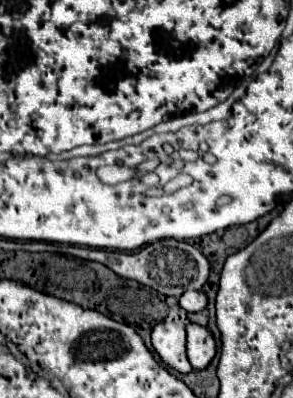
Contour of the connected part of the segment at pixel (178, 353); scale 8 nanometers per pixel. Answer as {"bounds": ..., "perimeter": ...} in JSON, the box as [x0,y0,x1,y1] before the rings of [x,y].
{"bounds":[151,321,191,373],"perimeter":[[[163,321],[157,323],[153,333],[151,333],[151,343],[155,353],[161,357],[161,361],[179,373],[191,373],[191,363],[185,353],[185,329]]]}

